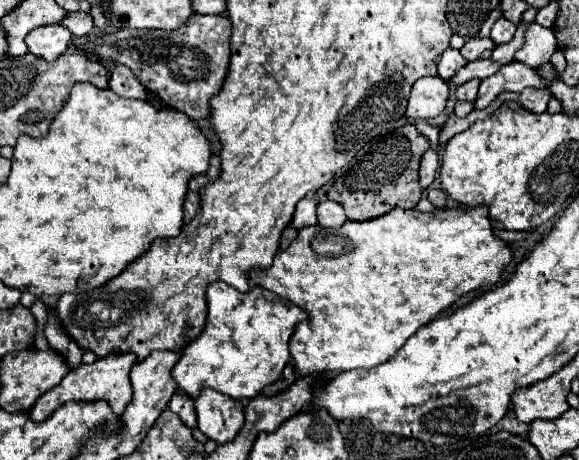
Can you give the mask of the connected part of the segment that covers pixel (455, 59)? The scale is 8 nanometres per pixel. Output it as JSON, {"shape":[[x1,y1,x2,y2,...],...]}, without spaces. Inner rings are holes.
{"shape":[[448,48,448,50,442,54,440,62,438,62,438,76,444,78,446,82,450,82,452,76,454,76,464,64,468,64,468,62,464,60,464,56,462,56,458,50]]}

